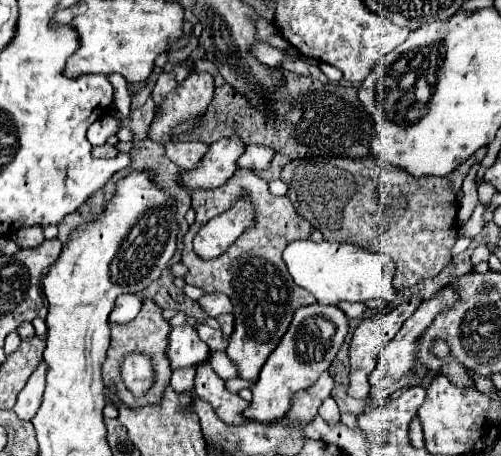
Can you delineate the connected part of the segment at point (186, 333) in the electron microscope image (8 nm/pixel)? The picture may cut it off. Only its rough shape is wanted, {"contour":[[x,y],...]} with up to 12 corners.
{"contour":[[191,326],[171,330],[171,368],[197,366],[209,346]]}

